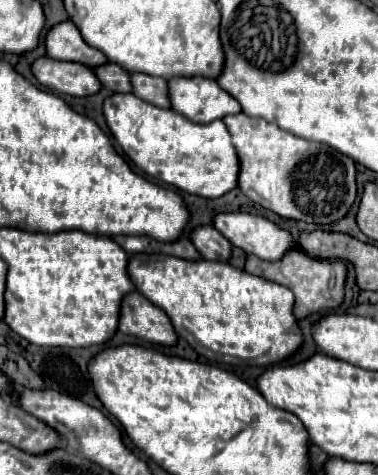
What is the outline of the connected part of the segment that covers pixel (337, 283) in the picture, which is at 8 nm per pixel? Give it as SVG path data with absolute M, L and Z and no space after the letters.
M287 249L279 261L263 261L255 255L247 255L245 271L259 275L263 279L275 281L295 293L295 317L303 319L309 313L337 307L343 301L343 283L345 283L345 265L339 259L313 259L299 249Z

